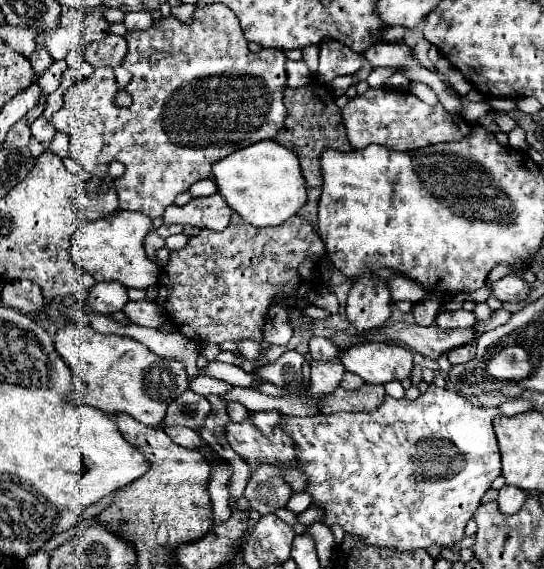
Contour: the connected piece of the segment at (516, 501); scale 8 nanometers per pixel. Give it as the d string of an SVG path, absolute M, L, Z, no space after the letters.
M503 485L497 493L499 493L497 503L499 503L503 513L517 513L527 497L527 493L523 489L513 487L513 485Z

